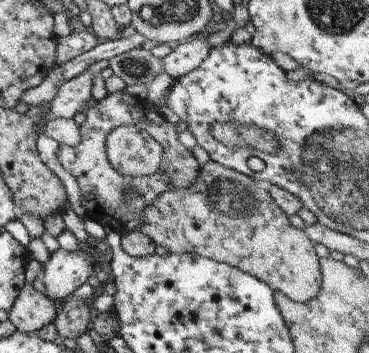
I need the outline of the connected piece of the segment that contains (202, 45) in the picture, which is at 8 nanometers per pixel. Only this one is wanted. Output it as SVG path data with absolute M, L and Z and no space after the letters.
M191 37L180 42L168 55L161 58L163 72L176 80L178 77L197 69L197 65L209 55L211 45L206 39Z

